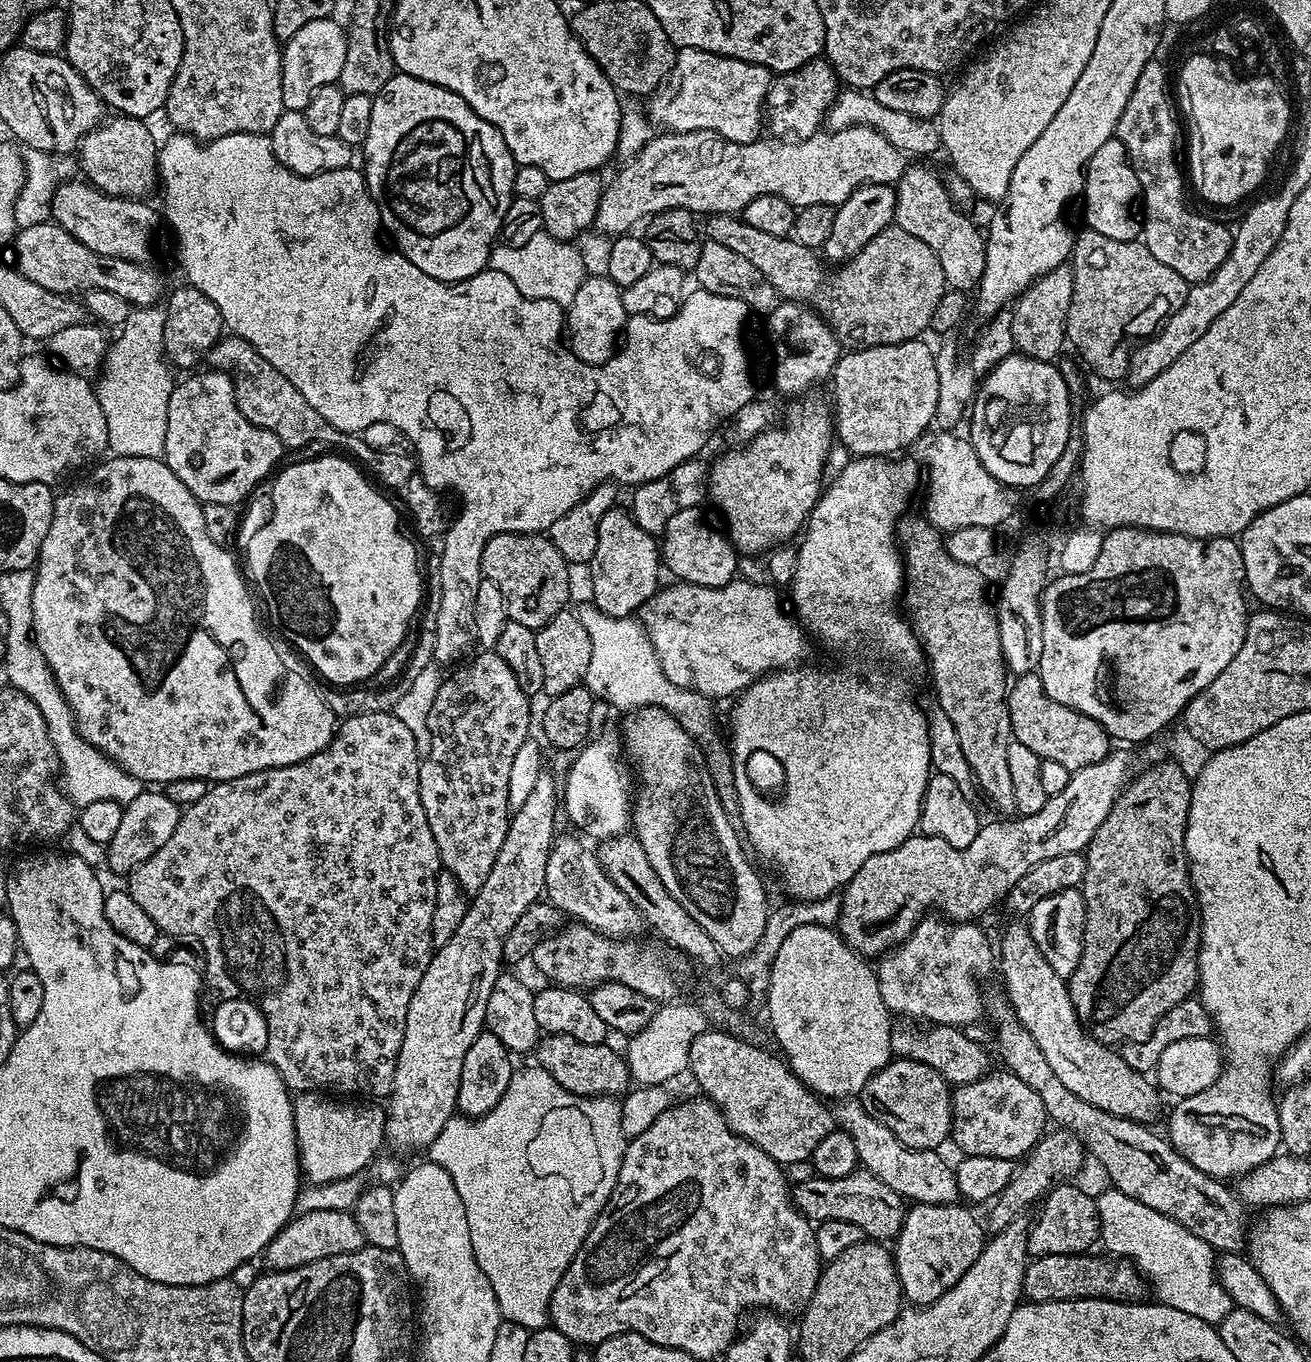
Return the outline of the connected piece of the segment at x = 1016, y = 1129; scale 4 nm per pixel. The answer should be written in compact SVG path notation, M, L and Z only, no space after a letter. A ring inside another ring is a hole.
M999 1070L1000 1072L993 1071L991 1074L983 1076L978 1082L970 1082L969 1084L959 1085L953 1091L952 1094L952 1135L951 1139L956 1140L956 1144L961 1148L964 1156L993 1156L994 1159L1008 1159L1013 1161L1019 1161L1021 1158L1024 1158L1032 1151L1032 1148L1035 1144L1040 1141L1041 1136L1045 1135L1046 1127L1049 1123L1048 1115L1046 1110L1042 1106L1042 1098L1038 1098L1038 1094L1034 1094L1034 1090L1030 1090L1030 1086L1026 1086L1026 1082L1022 1082L1022 1078L1013 1076L1011 1072L1007 1070Z

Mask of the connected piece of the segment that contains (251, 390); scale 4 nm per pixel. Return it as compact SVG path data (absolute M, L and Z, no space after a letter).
M225 335L213 346L206 360L207 363L212 363L209 365L213 369L227 372L232 377L232 385L236 387L238 410L242 410L242 414L246 414L246 418L254 422L254 426L270 430L270 434L278 437L285 449L304 448L307 444L333 444L336 447L333 449L343 450L361 465L368 464L367 471L385 489L407 489L410 478L417 475L417 461L409 453L408 457L404 452L383 452L380 448L371 448L363 440L365 438L363 435L339 432L337 428L330 426L330 422L326 422L326 418L322 418L322 414L318 414L318 410L314 410L314 406L310 406L310 402L302 398L294 382L278 374L278 370L274 370L274 366L270 366L270 362L266 362L266 358L262 358L262 354L258 354L258 350L250 346L250 342L246 342L241 336Z

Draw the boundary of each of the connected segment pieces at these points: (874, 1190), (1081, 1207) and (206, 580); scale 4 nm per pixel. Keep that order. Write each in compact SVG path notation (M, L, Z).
M863 1170L833 1180L816 1175L812 1181L797 1184L794 1188L794 1203L800 1213L813 1222L850 1222L858 1226L858 1230L862 1230L867 1239L881 1242L895 1241L906 1211L903 1196L886 1186L886 1182L882 1182L874 1174Z
M1072 1182L1057 1183L1040 1206L1040 1217L1034 1220L1028 1234L1028 1250L1033 1257L1046 1254L1078 1256L1087 1253L1091 1249L1088 1247L1100 1240L1100 1215L1096 1201L1082 1189L1075 1188Z
M152 454L140 455L144 456L116 456L105 464L97 463L97 468L85 480L78 481L73 488L56 496L50 530L40 547L40 559L34 565L32 639L36 641L38 650L42 650L42 658L46 658L70 710L76 716L76 731L82 734L86 743L148 786L163 786L178 778L202 778L209 782L233 780L258 770L297 764L318 754L336 735L337 713L333 712L323 695L320 697L316 693L314 685L295 680L292 676L284 680L284 696L278 697L276 704L272 704L272 695L284 672L284 664L280 661L279 650L268 641L267 634L256 621L253 593L246 583L241 565L240 568L236 565L228 548L218 546L214 538L206 534L202 505L194 494L190 494L190 490L186 490L178 474L174 474L163 459L156 457L155 460Z

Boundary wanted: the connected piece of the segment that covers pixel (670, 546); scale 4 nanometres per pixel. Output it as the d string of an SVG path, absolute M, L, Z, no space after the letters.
M697 506L678 510L670 522L666 522L662 533L662 564L665 569L673 572L677 581L694 586L726 586L731 580L737 579L736 559L738 553L732 547L723 527L711 524L704 517L703 507Z

